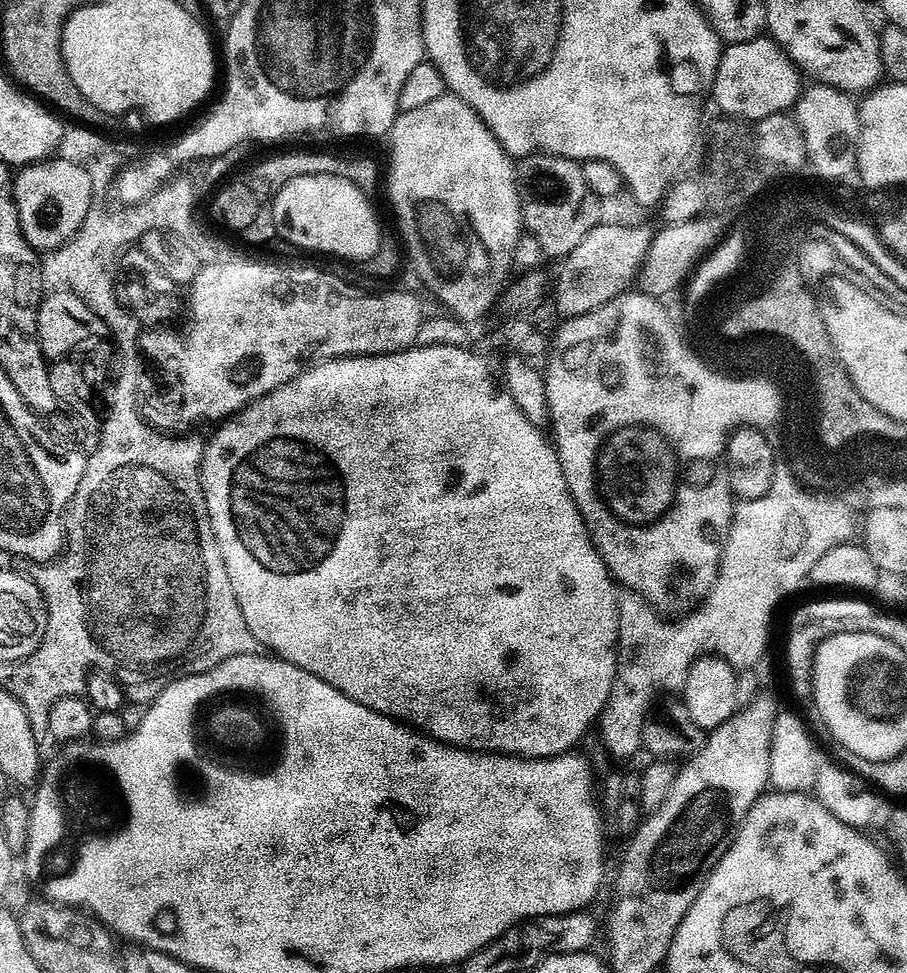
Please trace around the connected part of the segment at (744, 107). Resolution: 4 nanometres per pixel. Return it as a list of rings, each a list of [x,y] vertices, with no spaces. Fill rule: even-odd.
[[[771,38],[742,42],[723,49],[716,75],[714,97],[725,117],[759,122],[791,113],[802,95],[802,73]]]

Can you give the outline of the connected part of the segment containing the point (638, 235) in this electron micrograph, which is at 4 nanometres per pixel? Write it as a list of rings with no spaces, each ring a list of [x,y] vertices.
[[[601,222],[597,228],[590,230],[586,238],[582,238],[582,243],[578,245],[578,250],[563,257],[560,268],[560,277],[556,280],[556,293],[554,299],[561,317],[571,318],[574,316],[585,316],[603,304],[608,304],[611,300],[618,299],[625,295],[637,283],[637,276],[641,274],[644,259],[652,250],[653,229],[648,229],[644,224],[608,224]]]

